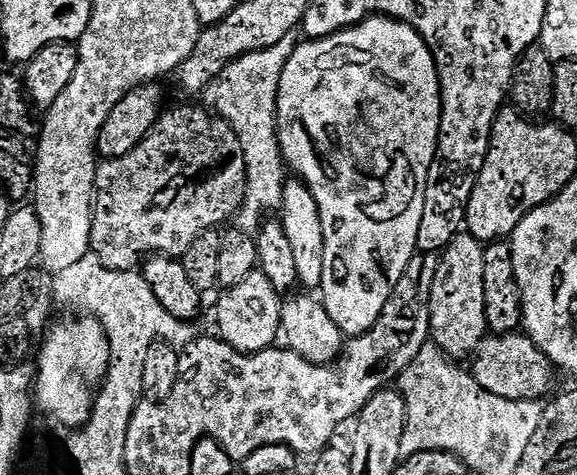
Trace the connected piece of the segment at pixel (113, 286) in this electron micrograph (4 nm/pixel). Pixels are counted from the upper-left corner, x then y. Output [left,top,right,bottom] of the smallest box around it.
[52,252,200,459]

